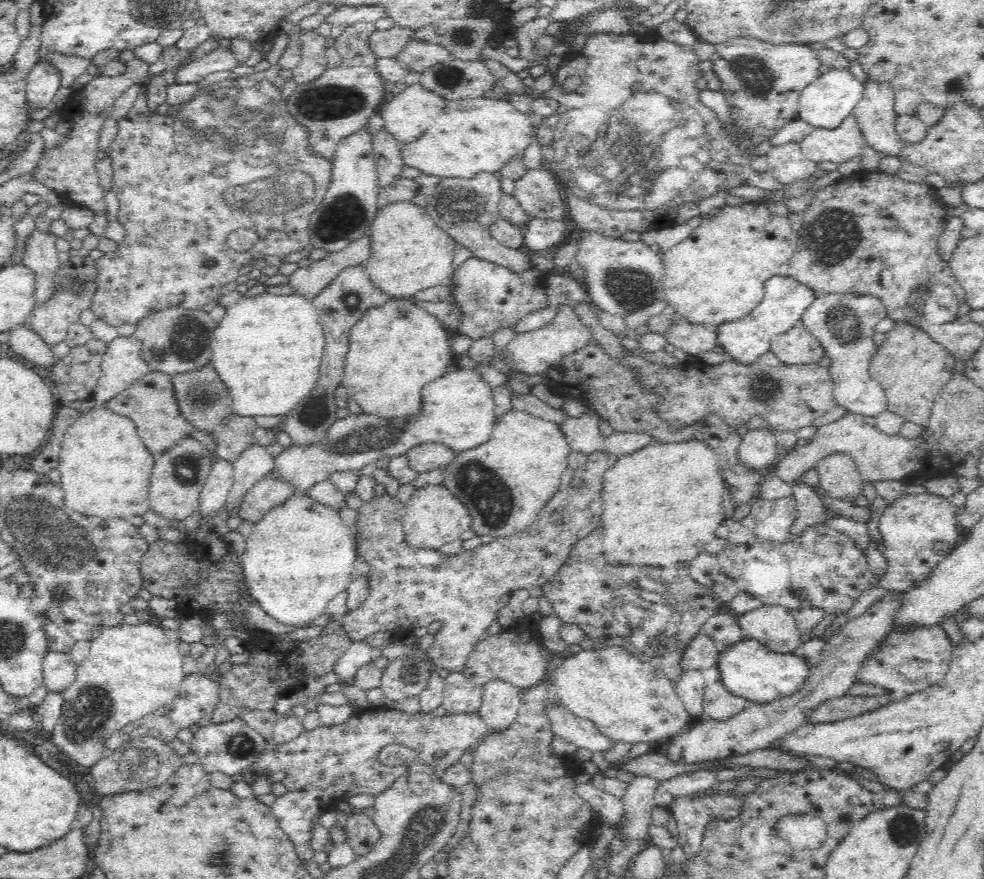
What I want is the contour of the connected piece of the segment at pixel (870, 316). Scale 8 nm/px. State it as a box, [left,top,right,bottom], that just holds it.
[802,293,887,416]

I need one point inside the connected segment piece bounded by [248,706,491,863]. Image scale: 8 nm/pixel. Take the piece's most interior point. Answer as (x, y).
(328, 764)

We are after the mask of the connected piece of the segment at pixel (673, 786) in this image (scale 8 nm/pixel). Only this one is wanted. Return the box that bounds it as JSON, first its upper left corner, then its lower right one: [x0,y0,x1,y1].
[655,770,718,809]

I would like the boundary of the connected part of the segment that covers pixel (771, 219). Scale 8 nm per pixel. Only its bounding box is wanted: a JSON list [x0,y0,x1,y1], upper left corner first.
[661,201,796,325]

